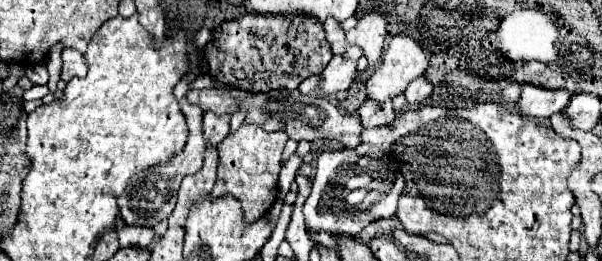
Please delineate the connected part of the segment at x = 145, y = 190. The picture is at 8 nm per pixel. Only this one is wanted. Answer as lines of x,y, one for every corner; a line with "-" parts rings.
179,83
175,87
175,97
187,117
187,125
189,125
189,141
185,145
185,149
177,155
173,155
165,165
155,165
139,175
135,175
129,185
129,189
125,189
125,193
117,199
119,203
119,211
121,211
121,217
127,225
143,225
143,227
155,227
161,219
167,219
177,203
177,189
179,189
179,183
185,175
189,173
195,173
201,169
203,165
203,155
205,155
205,141
201,137
201,119
203,119
203,111
189,103
187,101
187,93
191,91
191,85
189,83

